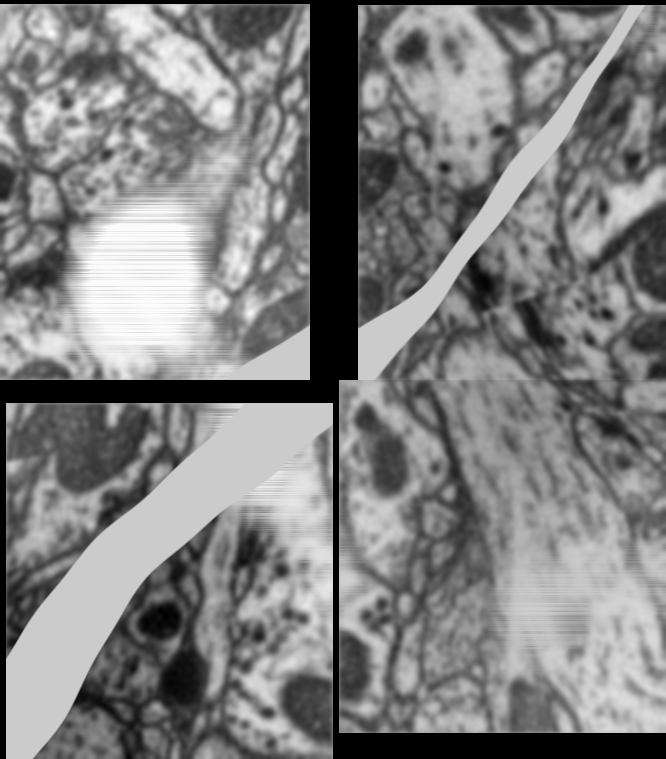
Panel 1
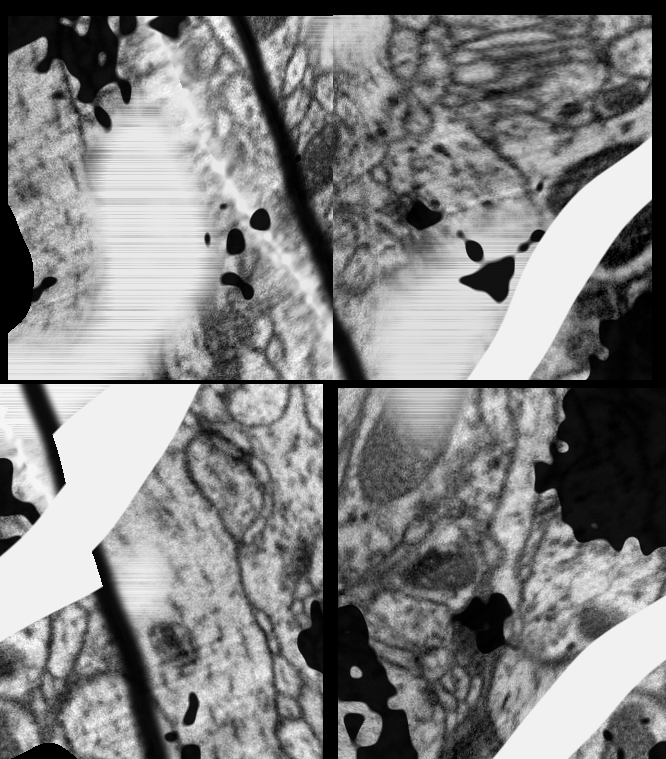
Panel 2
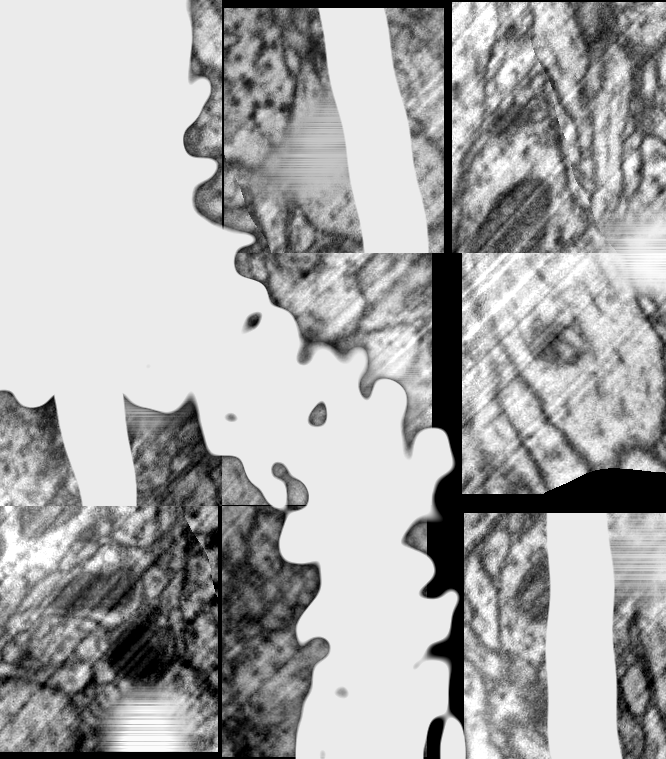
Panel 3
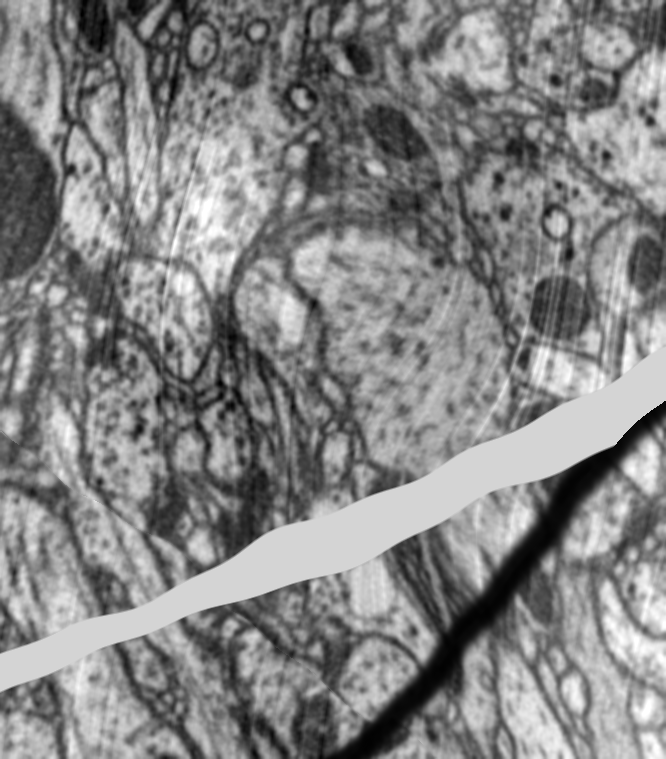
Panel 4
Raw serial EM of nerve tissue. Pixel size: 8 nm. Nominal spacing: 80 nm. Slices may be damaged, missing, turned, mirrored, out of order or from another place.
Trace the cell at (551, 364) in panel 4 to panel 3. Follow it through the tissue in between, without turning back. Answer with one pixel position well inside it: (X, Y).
(382, 360)

